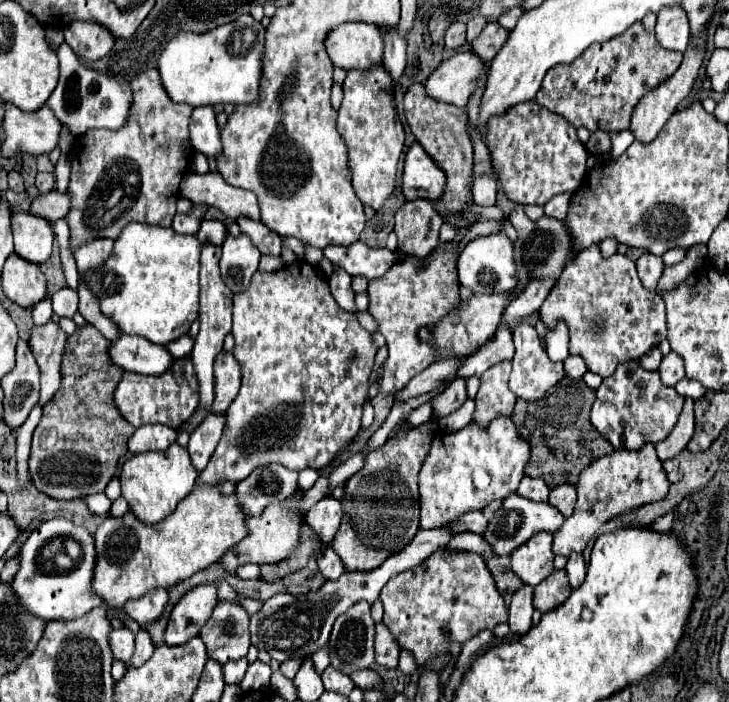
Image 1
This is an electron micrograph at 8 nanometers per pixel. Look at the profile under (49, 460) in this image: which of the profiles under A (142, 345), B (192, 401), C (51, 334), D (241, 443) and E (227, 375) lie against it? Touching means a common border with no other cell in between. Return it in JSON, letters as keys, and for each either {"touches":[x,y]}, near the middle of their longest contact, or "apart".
{"A":{"touches":[111,360]},"B":{"touches":[116,407]},"C":{"touches":[61,373]},"D":"apart","E":"apart"}

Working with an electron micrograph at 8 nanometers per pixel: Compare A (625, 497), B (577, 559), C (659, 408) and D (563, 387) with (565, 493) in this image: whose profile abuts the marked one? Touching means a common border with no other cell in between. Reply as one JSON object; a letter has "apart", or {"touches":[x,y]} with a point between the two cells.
{"A":{"touches":[574,505]},"B":"apart","C":"apart","D":{"touches":[563,483]}}

